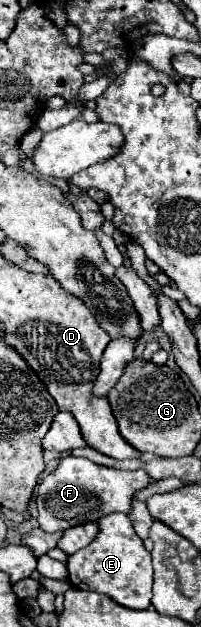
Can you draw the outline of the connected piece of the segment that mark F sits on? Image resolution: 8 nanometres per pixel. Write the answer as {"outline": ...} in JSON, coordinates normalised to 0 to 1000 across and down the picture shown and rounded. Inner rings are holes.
{"outline":[[[318,729],[299,742],[209,764],[179,783],[189,834],[219,847],[318,847],[438,831],[488,831],[507,821],[607,815],[637,818],[677,783],[746,770],[726,751],[587,751],[478,742],[418,729]]]}

